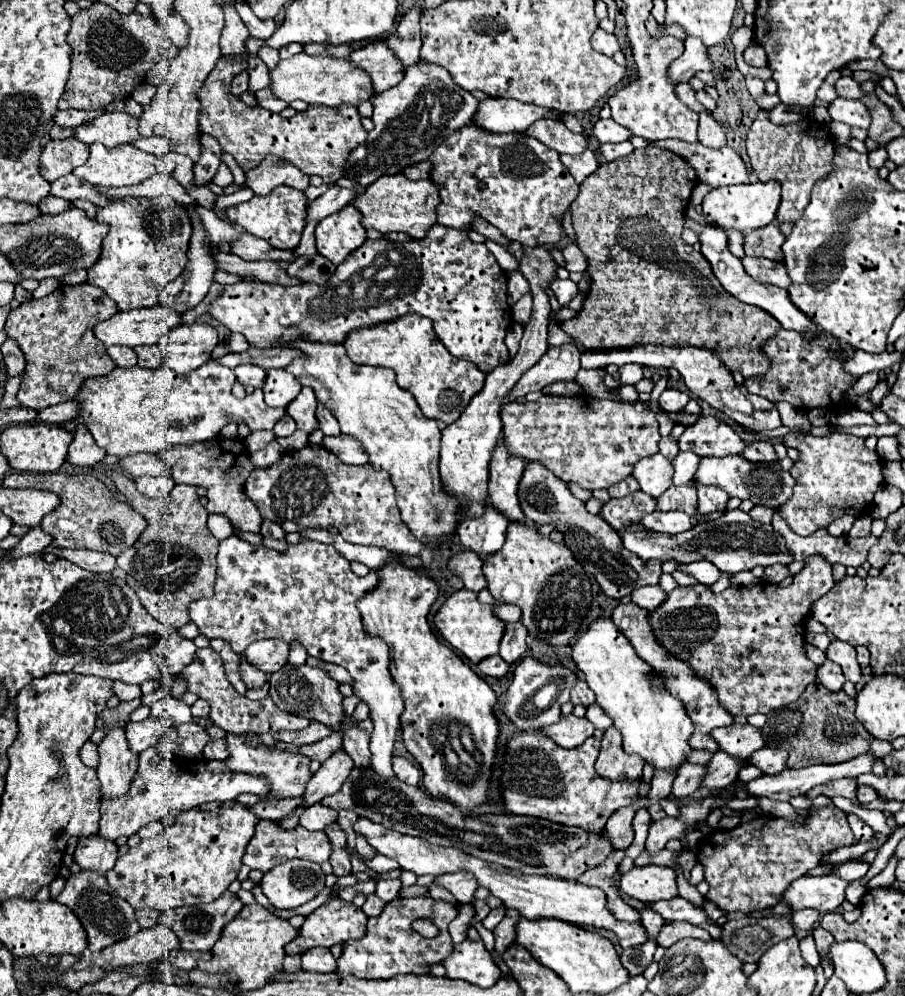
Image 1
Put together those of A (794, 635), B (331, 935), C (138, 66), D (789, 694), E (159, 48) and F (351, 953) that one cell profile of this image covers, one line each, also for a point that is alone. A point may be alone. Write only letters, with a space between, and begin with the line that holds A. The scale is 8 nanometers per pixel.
A D
B
C E
F

